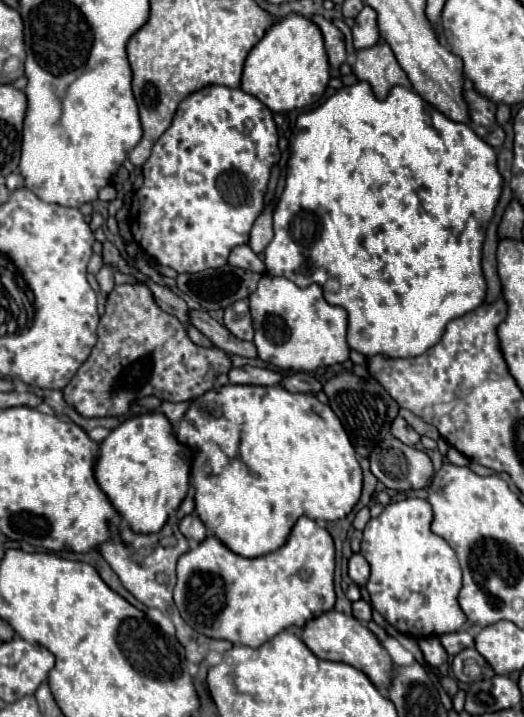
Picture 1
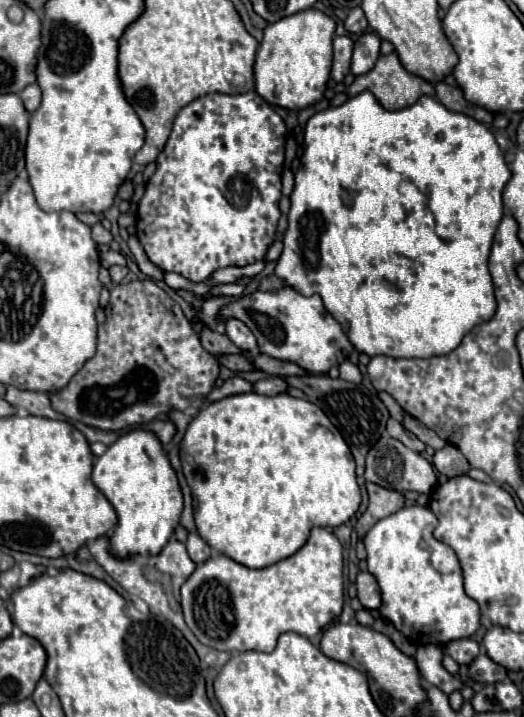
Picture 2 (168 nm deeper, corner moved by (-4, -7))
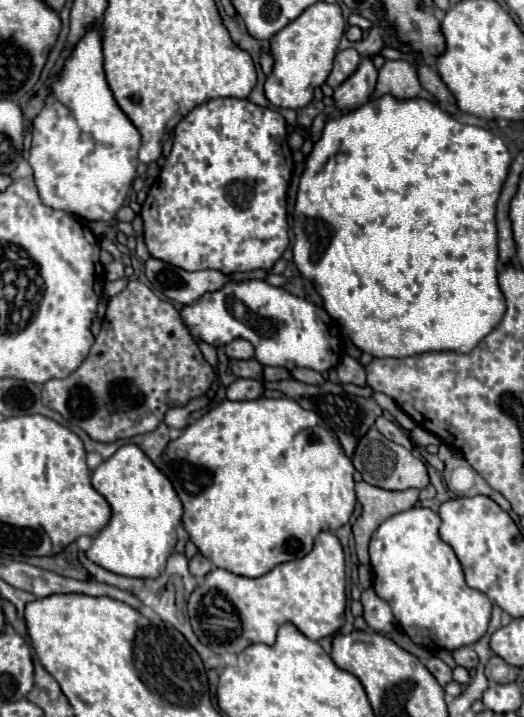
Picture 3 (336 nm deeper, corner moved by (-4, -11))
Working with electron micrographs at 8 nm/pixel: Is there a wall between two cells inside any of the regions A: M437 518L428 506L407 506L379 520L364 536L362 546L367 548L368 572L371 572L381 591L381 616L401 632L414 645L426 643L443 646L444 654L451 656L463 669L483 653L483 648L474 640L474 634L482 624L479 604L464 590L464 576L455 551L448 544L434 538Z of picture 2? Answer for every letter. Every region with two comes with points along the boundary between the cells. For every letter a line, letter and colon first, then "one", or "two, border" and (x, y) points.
A: two, border (473, 637), (453, 639), (442, 645)

